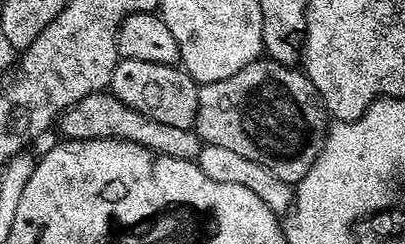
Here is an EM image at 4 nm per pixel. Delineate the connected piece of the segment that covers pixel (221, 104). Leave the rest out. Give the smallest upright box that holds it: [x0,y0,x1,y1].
[195,56,331,184]

